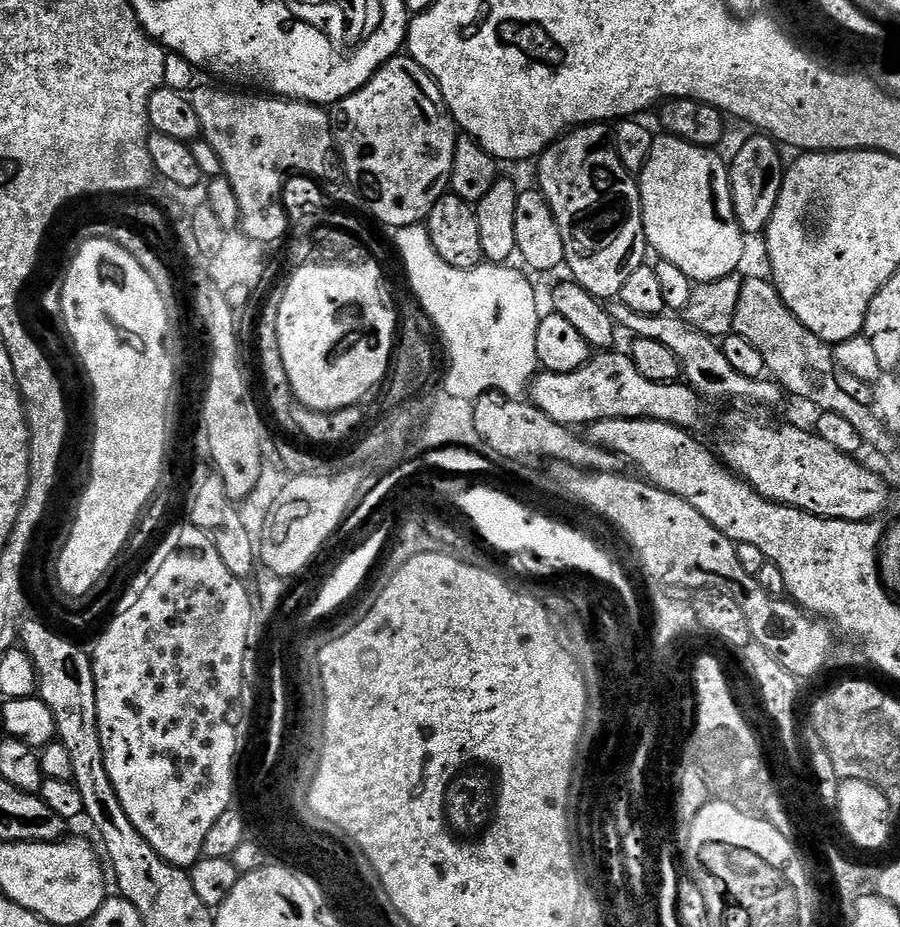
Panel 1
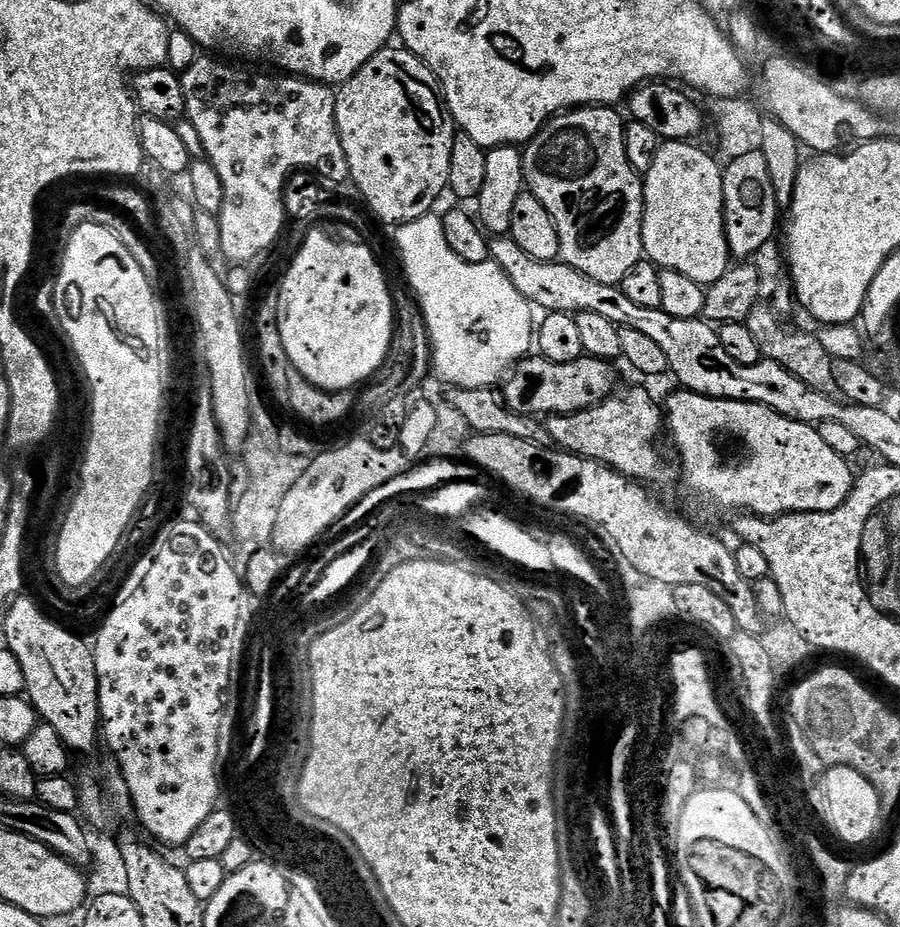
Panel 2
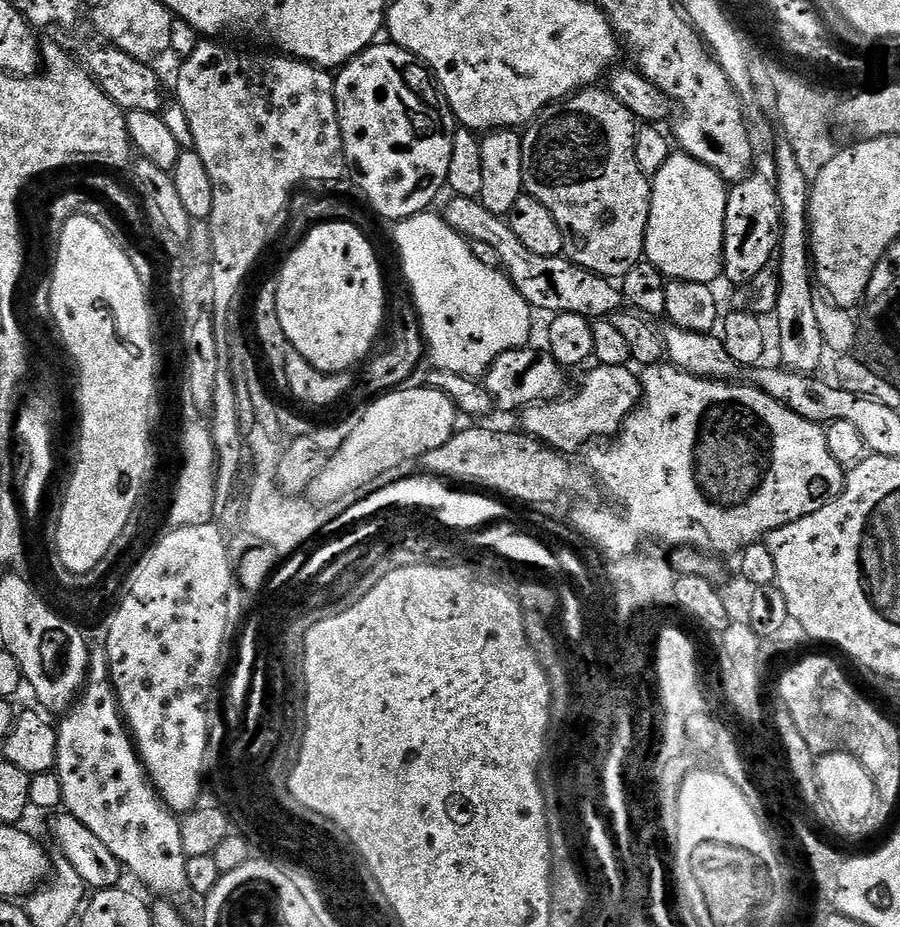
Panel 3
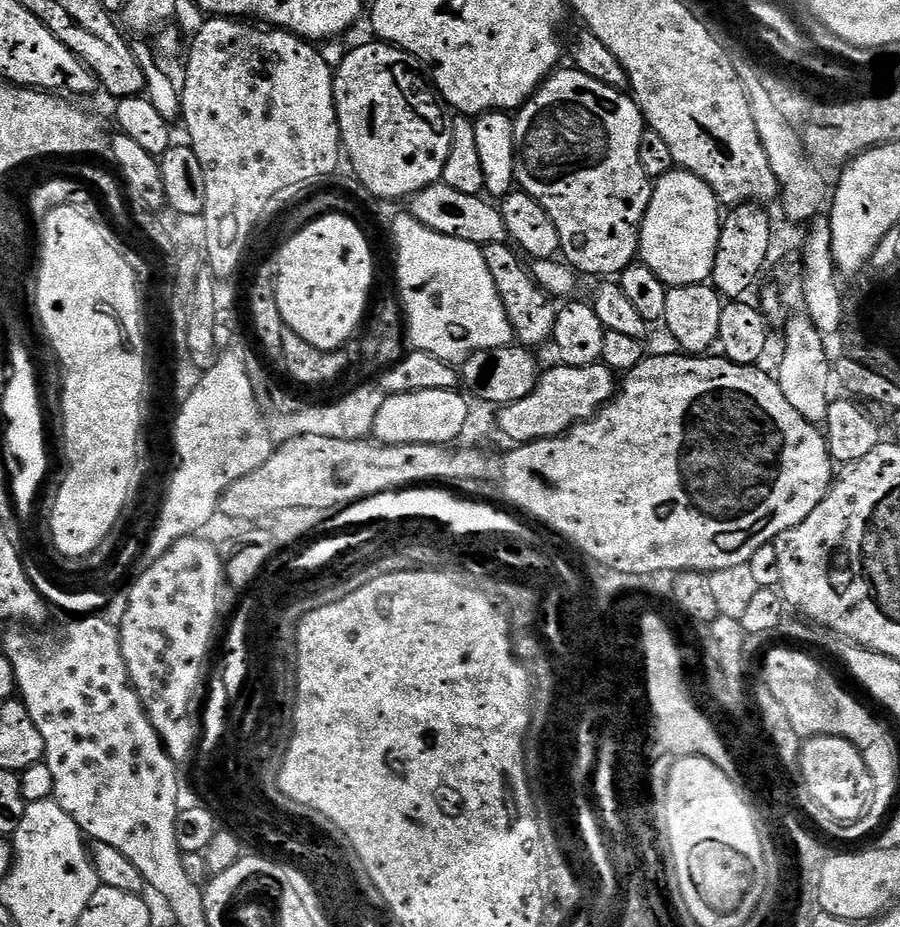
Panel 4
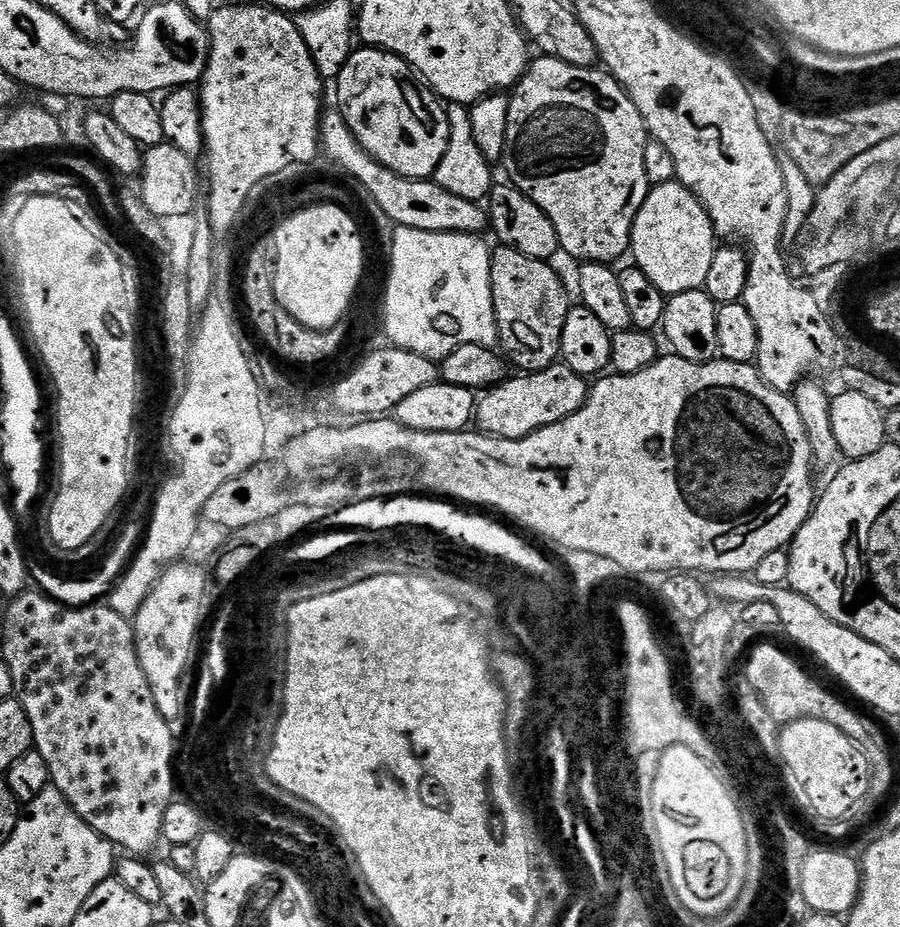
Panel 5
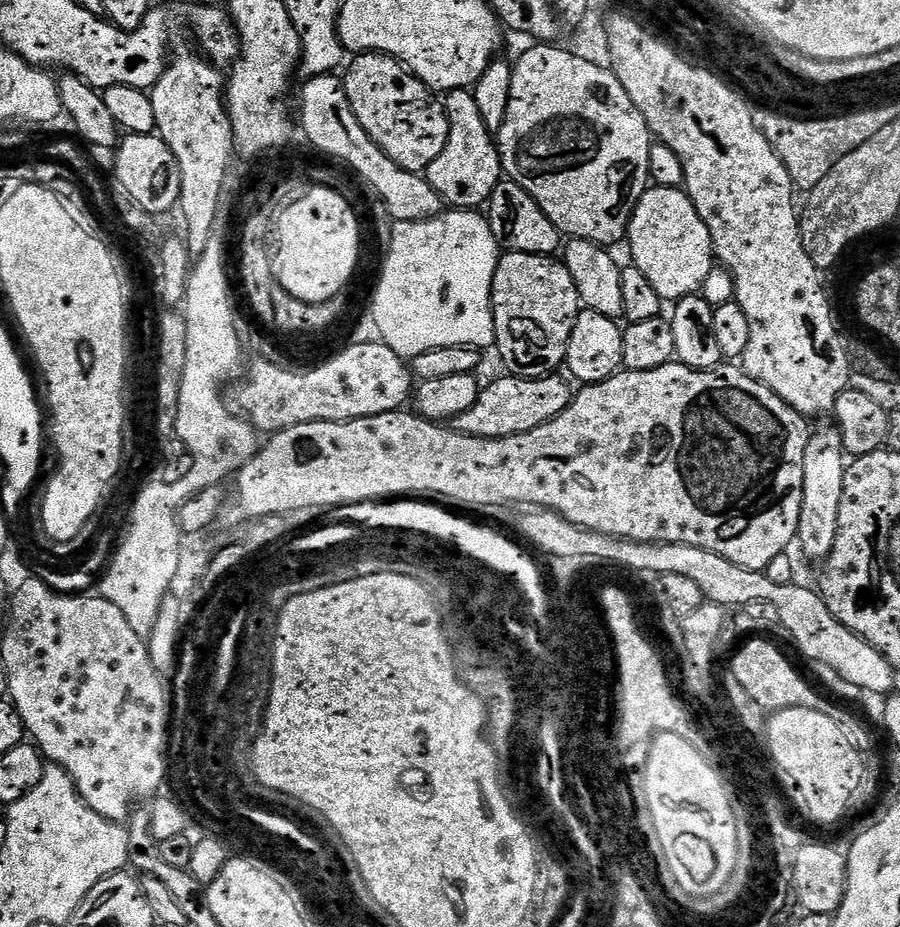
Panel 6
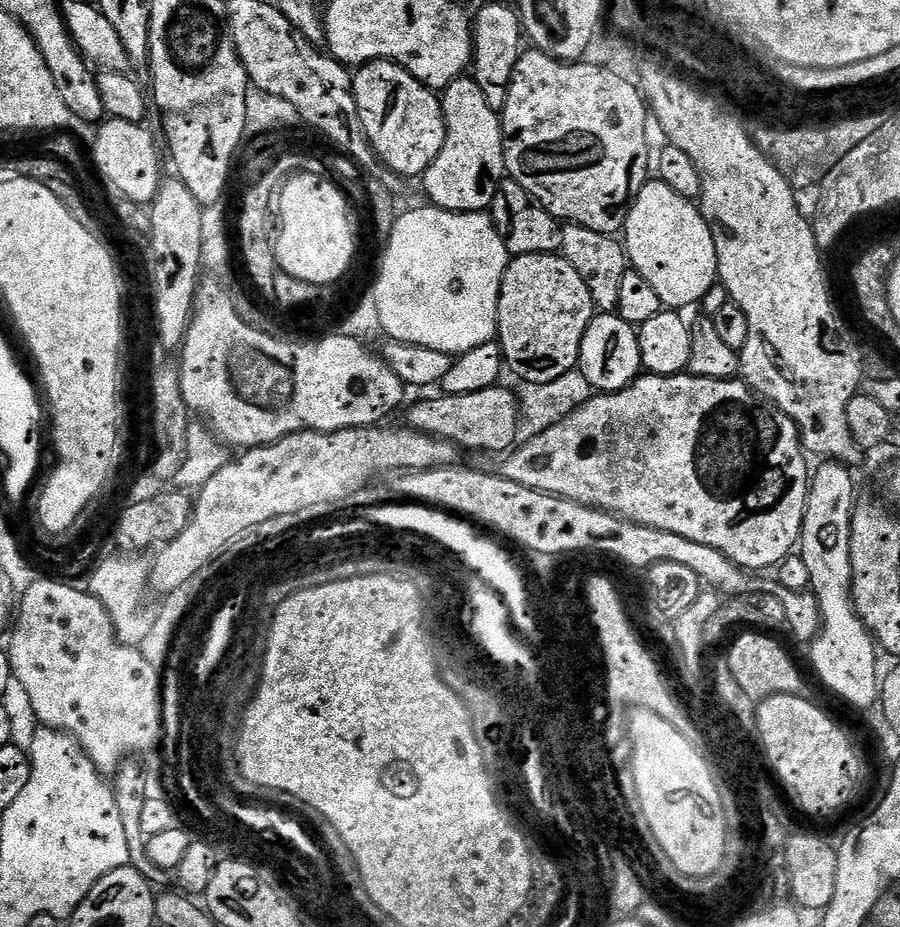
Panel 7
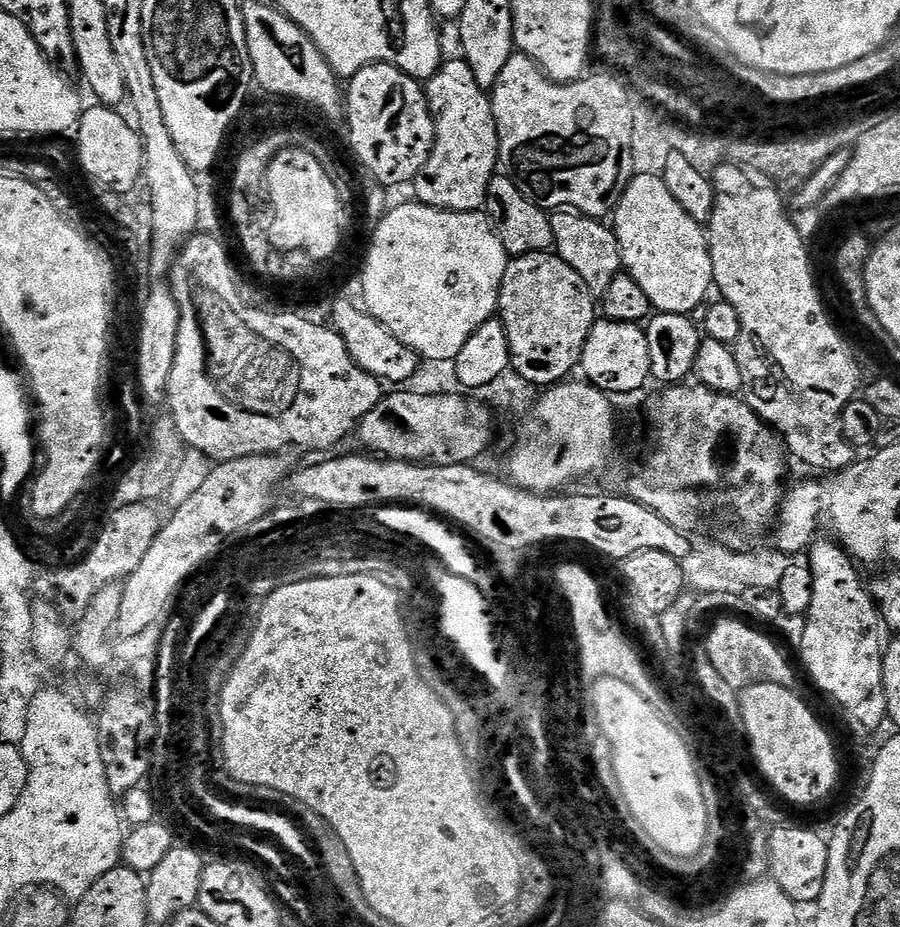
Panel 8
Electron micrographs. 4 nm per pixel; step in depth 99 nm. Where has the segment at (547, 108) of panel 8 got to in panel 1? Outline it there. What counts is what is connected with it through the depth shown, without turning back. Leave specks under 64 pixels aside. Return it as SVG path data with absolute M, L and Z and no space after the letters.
M604 122L573 128L555 140L538 157L538 190L546 198L558 222L558 230L562 230L564 264L572 271L571 279L601 302L619 297L626 278L630 278L630 274L634 274L634 270L638 270L638 266L646 262L647 256L644 255L649 255L650 252L644 233L640 185L637 177L628 172L626 166L622 166L616 153L616 144L612 141L612 134L613 129Z

